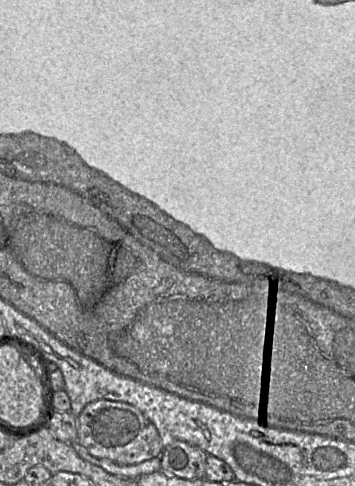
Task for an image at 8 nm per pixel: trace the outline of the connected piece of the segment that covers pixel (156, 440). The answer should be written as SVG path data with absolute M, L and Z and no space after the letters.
M98 399L77 416L78 444L89 454L120 464L138 464L160 455L163 440L155 427L136 407L120 401Z

